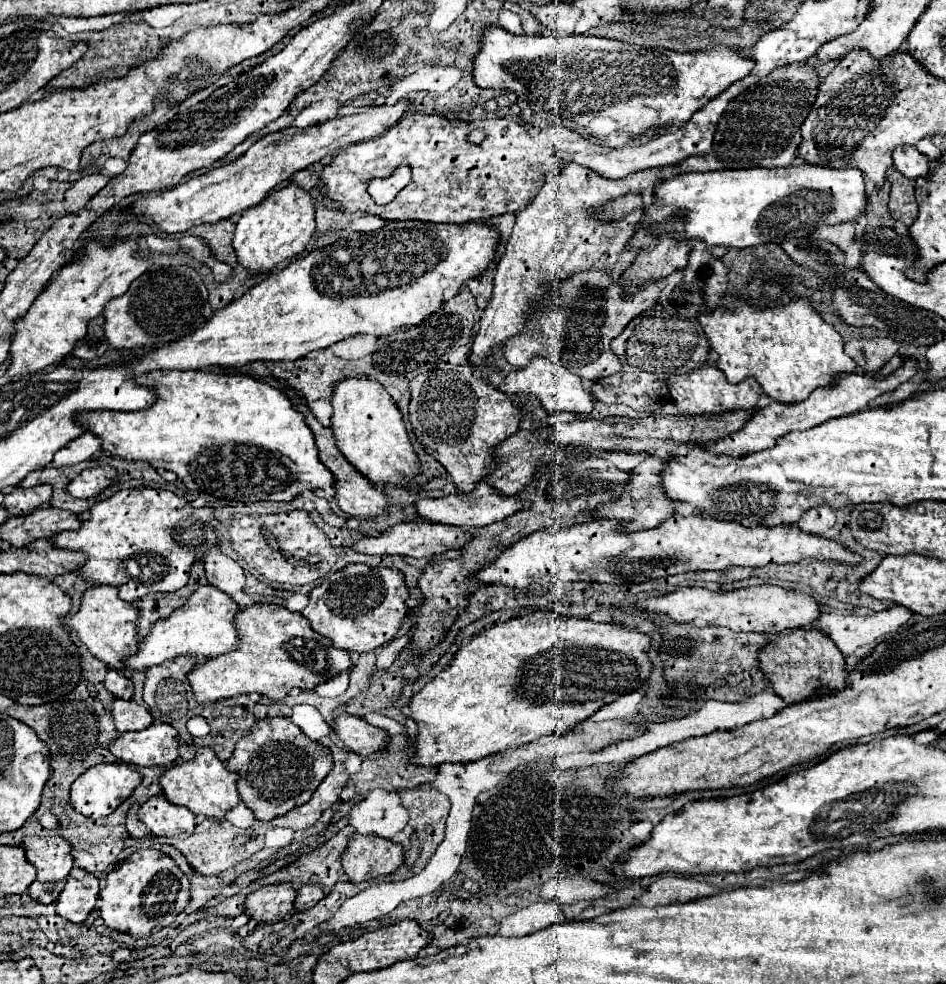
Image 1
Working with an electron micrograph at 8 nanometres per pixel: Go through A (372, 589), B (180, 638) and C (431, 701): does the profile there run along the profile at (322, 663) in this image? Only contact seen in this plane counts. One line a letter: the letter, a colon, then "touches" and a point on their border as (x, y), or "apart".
A: touches (325, 635)
B: touches (237, 638)
C: apart

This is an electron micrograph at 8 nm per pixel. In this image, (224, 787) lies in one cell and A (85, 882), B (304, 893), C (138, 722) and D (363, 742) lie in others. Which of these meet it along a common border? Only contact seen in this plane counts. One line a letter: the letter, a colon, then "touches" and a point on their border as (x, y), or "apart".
A: apart
B: apart
C: apart
D: apart

